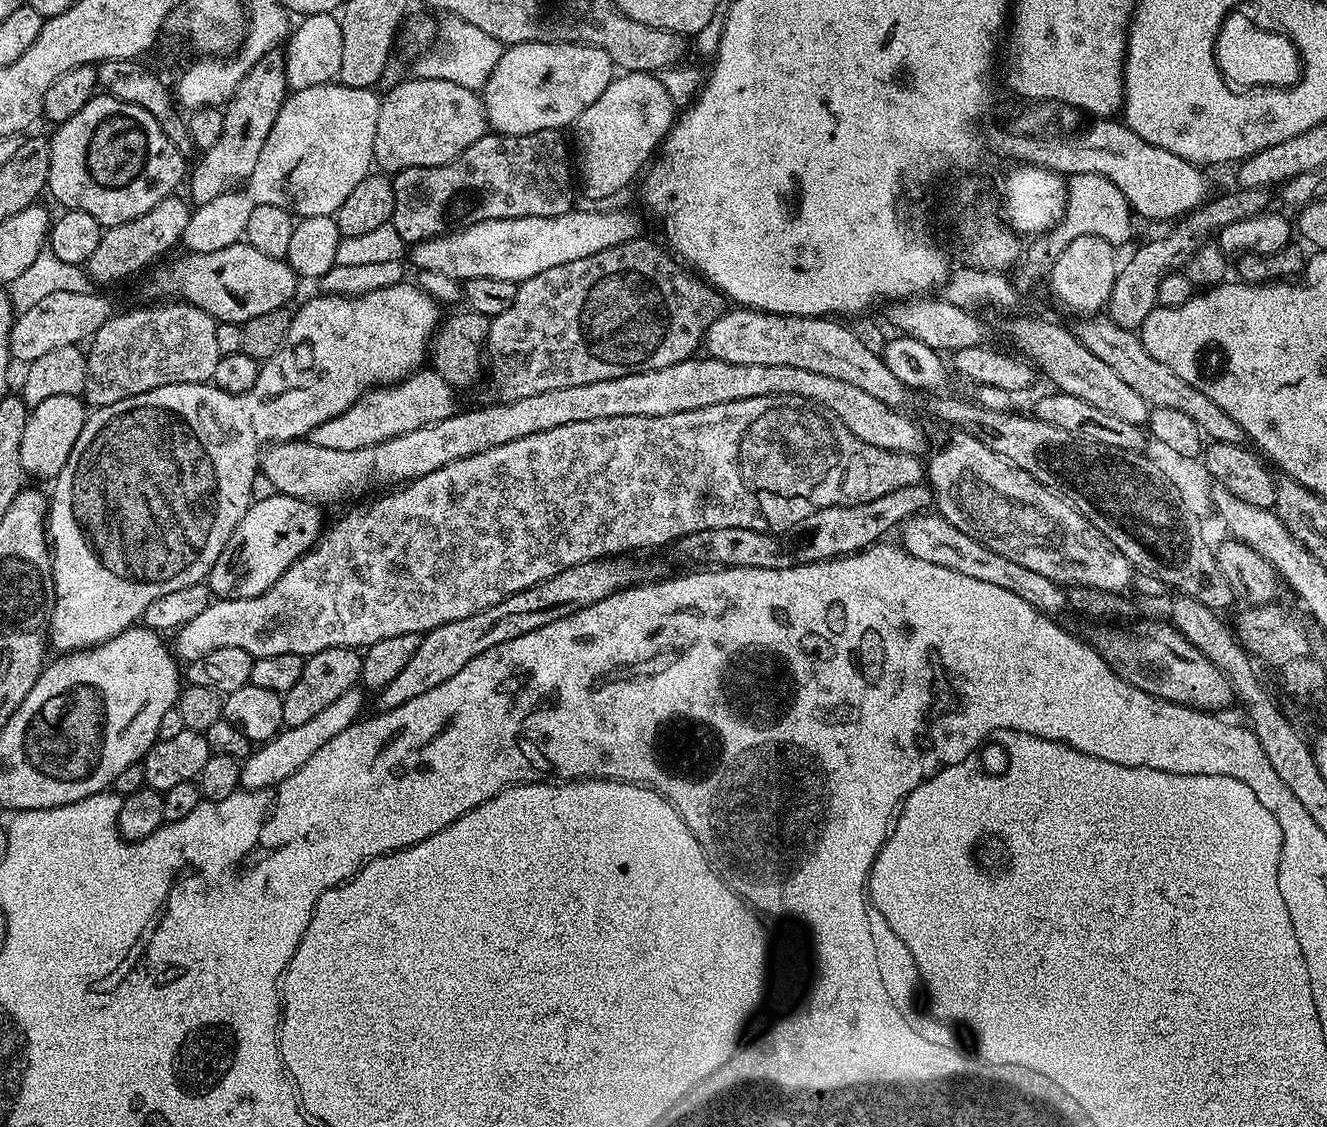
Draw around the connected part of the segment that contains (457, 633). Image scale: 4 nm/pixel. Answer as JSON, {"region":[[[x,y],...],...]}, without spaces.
{"region":[[[615,554],[599,560],[582,562],[578,566],[570,566],[554,578],[546,578],[533,588],[510,594],[502,602],[490,606],[486,610],[478,610],[468,618],[458,618],[456,622],[446,622],[446,626],[438,626],[434,630],[423,633],[418,650],[414,650],[414,658],[406,662],[406,670],[394,678],[385,688],[375,693],[376,712],[389,712],[402,702],[410,702],[418,694],[432,690],[446,682],[446,678],[454,678],[466,662],[478,658],[486,650],[506,642],[510,638],[518,638],[522,634],[530,634],[530,630],[538,630],[538,626],[546,626],[558,618],[566,618],[586,606],[594,606],[594,602],[602,602],[610,594],[631,588],[653,579],[652,568],[648,564],[639,564],[631,555]]]}

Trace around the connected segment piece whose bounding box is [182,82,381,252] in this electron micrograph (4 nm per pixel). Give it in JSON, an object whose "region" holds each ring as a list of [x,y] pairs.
{"region":[[[341,82],[289,93],[270,134],[266,134],[254,174],[244,181],[242,190],[218,194],[211,202],[192,208],[183,247],[188,252],[209,252],[241,243],[254,206],[282,206],[300,218],[335,217],[354,186],[374,168],[374,133],[378,131],[381,101],[374,93],[373,89],[348,87]]]}

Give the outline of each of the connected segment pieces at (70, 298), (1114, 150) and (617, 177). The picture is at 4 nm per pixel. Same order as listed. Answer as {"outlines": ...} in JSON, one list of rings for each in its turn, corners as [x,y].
{"outlines":[[[[94,292],[50,294],[43,302],[30,306],[30,310],[19,313],[8,331],[9,357],[13,361],[31,362],[50,354],[50,350],[62,350],[62,346],[80,346],[91,341],[96,331],[114,314],[111,302],[104,296],[95,296]]],[[[1098,118],[1092,124],[1088,130],[1070,137],[1014,130],[996,130],[990,137],[995,151],[1007,159],[1038,165],[1063,176],[1092,173],[1108,178],[1120,188],[1131,209],[1148,220],[1177,219],[1207,199],[1206,180],[1197,165],[1138,138],[1121,121]]],[[[627,72],[617,75],[602,90],[598,102],[586,106],[574,125],[576,144],[574,140],[574,164],[578,169],[578,188],[584,191],[588,202],[608,200],[616,196],[632,179],[639,177],[645,171],[646,165],[653,159],[654,153],[664,143],[664,138],[678,115],[677,109],[672,109],[674,97],[668,92],[663,79],[651,72]]]]}

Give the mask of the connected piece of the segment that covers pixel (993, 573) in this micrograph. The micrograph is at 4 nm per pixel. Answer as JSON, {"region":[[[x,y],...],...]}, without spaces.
{"region":[[[930,514],[912,515],[902,524],[902,531],[904,530],[902,547],[915,560],[925,560],[934,566],[946,566],[958,574],[964,574],[966,578],[976,578],[978,582],[990,583],[990,578],[1008,578],[998,570],[1002,570],[1002,564],[1010,564],[1010,558],[990,550],[971,532],[954,526],[943,516],[928,515]]]}

